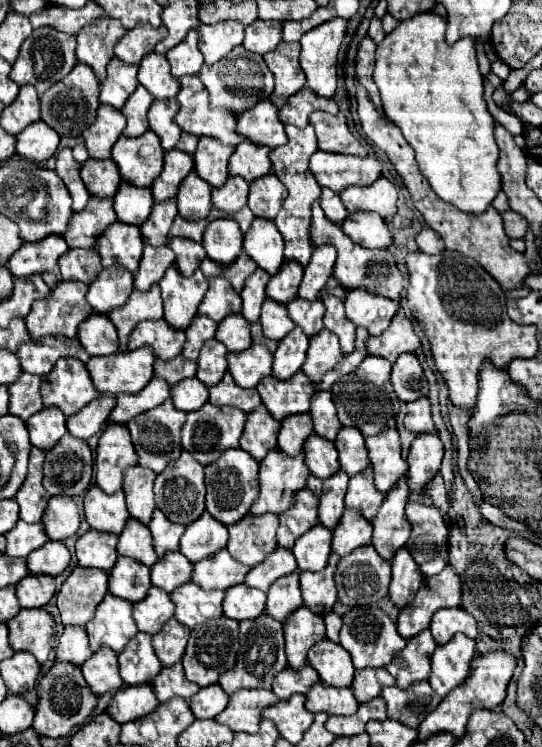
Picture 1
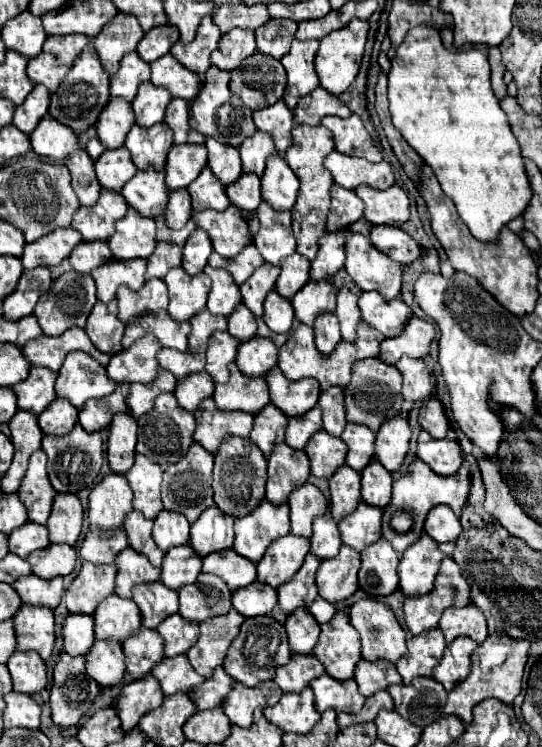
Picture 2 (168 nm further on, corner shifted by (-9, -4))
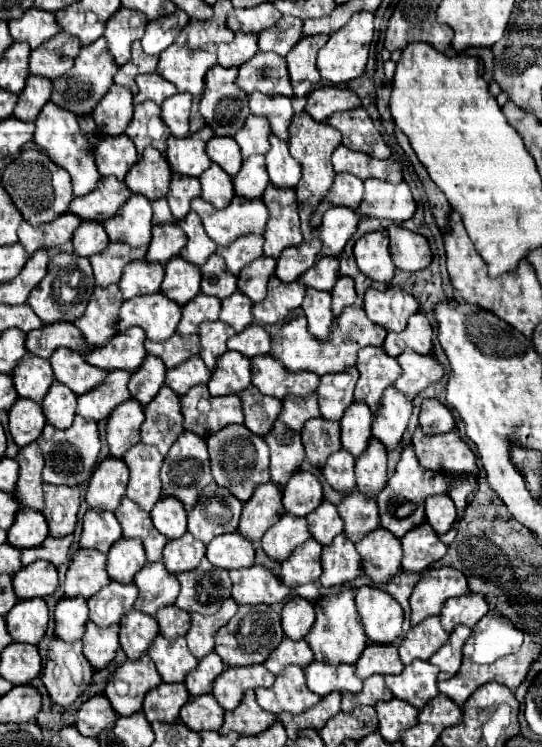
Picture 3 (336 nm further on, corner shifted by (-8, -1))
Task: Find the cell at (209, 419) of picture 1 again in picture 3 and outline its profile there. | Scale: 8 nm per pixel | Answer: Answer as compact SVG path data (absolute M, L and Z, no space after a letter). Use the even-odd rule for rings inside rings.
M194 386L188 394L180 398L182 414L184 414L184 428L208 438L210 434L230 426L242 424L242 400L234 394L212 398L206 386Z

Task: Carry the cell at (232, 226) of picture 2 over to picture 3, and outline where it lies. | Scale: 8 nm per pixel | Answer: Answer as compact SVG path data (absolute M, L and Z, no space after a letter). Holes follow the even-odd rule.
M238 196L224 210L214 210L202 198L194 198L192 210L202 218L204 230L216 246L230 246L246 234L262 234L268 220L268 210L262 200L242 200Z

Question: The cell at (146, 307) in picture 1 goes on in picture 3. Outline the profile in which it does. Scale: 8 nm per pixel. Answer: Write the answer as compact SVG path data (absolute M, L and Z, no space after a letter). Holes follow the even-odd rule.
M130 262L124 268L124 274L122 274L118 286L122 290L124 300L130 300L134 296L160 292L162 278L164 278L164 266L162 264Z

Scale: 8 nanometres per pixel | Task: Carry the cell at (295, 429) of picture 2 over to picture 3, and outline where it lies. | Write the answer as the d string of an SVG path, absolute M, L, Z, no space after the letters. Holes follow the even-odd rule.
M310 394L306 398L290 396L290 398L284 398L282 404L284 404L284 408L282 408L278 420L294 432L300 432L304 422L308 422L310 418L320 418L318 396L316 394Z

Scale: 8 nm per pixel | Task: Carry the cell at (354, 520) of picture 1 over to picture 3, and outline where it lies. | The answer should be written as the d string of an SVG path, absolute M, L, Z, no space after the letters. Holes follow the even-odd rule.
M348 494L338 504L338 514L344 520L346 538L350 538L354 544L380 526L380 514L378 514L376 500L366 498L364 494Z

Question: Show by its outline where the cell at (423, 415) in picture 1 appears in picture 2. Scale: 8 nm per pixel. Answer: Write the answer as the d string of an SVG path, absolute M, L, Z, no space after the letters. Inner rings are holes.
M427 399L427 401L423 401L421 411L419 411L419 425L421 425L431 437L435 437L435 439L447 437L449 421L447 421L447 415L445 415L443 405L441 405L437 399Z

